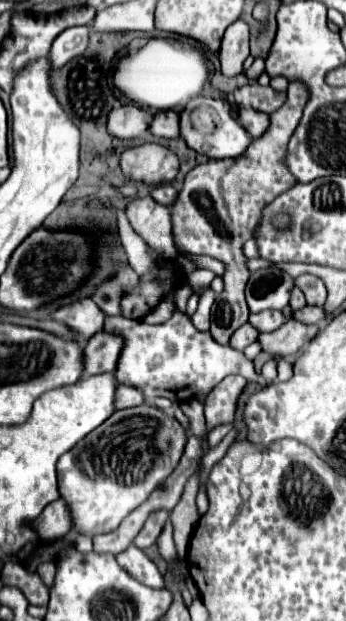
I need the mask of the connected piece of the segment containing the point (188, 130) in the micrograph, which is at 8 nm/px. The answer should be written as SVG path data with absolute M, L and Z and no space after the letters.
M196 97L188 103L188 107L180 113L180 137L186 141L190 149L208 159L226 159L238 157L250 145L250 137L244 127L230 115L230 107L224 101L212 97Z

